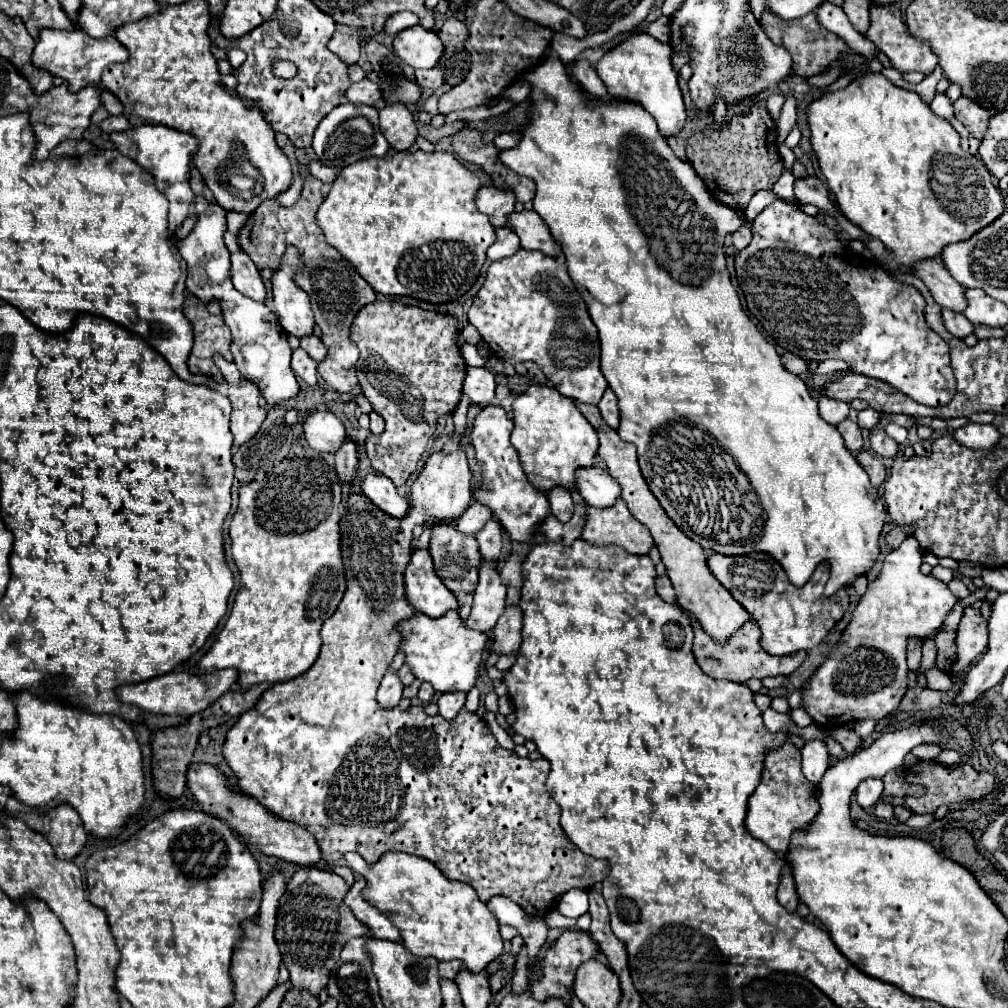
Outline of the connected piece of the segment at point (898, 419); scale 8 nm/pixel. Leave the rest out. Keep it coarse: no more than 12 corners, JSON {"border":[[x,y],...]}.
{"border":[[887,415],[878,424],[897,423],[906,429],[915,424],[915,418],[907,415]]}

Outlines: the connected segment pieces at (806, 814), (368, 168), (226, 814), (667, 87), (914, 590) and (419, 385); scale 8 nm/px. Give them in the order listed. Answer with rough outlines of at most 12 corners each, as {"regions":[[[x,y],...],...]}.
{"regions":[[[790,742],[768,752],[748,832],[786,854],[820,806]],[[448,152],[342,170],[316,220],[376,292],[474,286],[496,240]],[[208,764],[190,766],[188,788],[264,854],[300,866],[322,862],[308,830],[276,820],[230,792]],[[632,34],[596,64],[614,100],[684,128],[670,44]],[[914,536],[884,558],[836,650],[802,688],[822,728],[880,720],[910,638],[958,598]],[[372,302],[358,382],[386,420],[364,440],[402,486],[462,396],[458,320]]]}

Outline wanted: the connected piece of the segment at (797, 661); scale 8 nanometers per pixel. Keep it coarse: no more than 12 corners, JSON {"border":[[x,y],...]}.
{"border":[[690,616],[694,656],[710,678],[788,676],[806,652],[770,656],[754,620],[716,644]]}

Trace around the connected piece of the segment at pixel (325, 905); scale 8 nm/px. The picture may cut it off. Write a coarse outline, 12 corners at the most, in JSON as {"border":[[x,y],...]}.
{"border":[[300,868],[276,912],[294,988],[320,994],[350,938],[368,934],[350,886]]}

